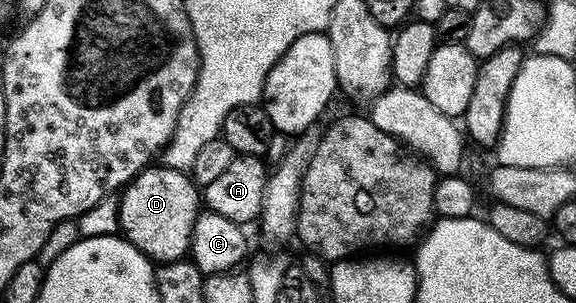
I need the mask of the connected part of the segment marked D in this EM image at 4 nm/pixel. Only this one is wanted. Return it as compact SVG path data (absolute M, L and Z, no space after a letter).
M151 164L141 170L121 191L118 203L118 229L147 258L155 263L181 262L190 253L192 228L200 213L200 187L185 170L165 164Z

